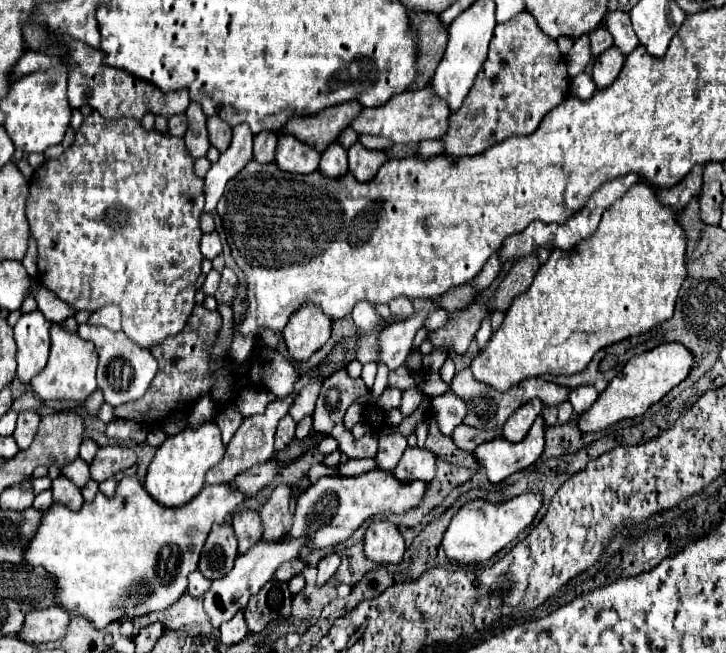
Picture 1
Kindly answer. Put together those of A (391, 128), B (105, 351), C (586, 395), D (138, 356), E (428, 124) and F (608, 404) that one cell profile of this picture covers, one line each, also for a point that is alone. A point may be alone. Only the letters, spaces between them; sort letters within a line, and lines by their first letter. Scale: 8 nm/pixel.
A E
B D
C
F

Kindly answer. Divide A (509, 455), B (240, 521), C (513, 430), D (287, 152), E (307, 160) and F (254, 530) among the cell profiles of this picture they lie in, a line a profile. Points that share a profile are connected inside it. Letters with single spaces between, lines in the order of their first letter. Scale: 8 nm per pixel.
A
B F
C
D E

